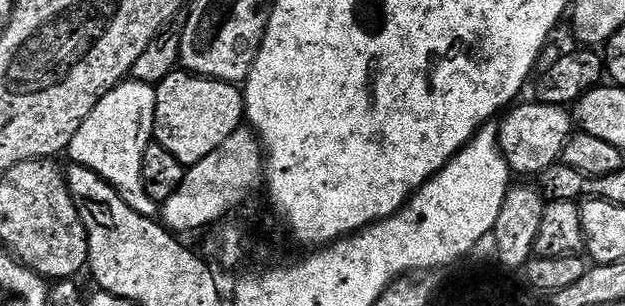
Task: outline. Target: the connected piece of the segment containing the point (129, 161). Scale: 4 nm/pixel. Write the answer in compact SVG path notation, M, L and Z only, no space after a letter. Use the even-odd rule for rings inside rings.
M124 81L118 83L85 117L85 125L77 129L69 148L70 162L80 167L93 169L100 175L137 213L158 216L160 204L145 193L145 181L141 177L141 163L145 161L145 149L155 138L155 110L157 97L155 87L149 83Z

